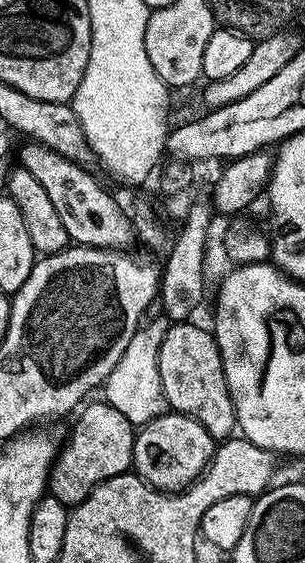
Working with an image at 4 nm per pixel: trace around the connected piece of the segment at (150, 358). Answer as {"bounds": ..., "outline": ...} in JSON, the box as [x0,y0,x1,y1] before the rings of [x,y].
{"bounds":[104,315,172,427],"outline":[[[165,315],[157,316],[152,318],[150,322],[147,320],[145,323],[139,324],[138,329],[132,335],[132,343],[128,343],[128,347],[124,347],[124,355],[120,355],[120,363],[116,363],[116,367],[112,367],[112,371],[104,383],[106,404],[116,407],[116,411],[120,411],[120,415],[124,415],[124,419],[128,419],[130,424],[135,427],[146,425],[152,419],[156,419],[168,411],[164,387],[160,383],[160,363],[158,360],[160,359],[160,343],[164,341],[164,335],[169,331],[172,322]]]}

